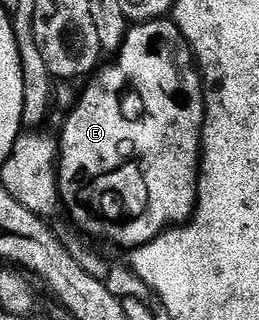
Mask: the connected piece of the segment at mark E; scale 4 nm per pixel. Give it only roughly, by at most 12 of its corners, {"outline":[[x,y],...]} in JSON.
{"outline":[[171,18],[127,29],[58,132],[61,179],[183,222],[206,85]]}

